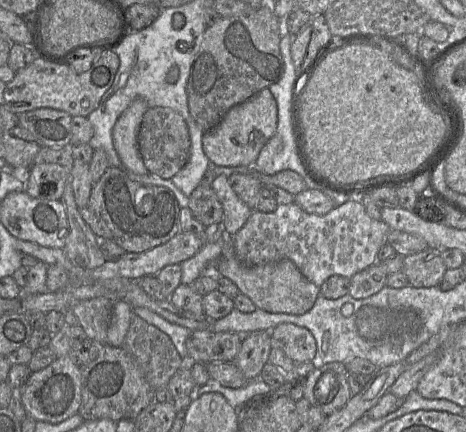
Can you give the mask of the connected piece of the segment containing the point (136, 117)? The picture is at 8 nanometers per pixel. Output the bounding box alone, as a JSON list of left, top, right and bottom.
[112,98,149,174]

